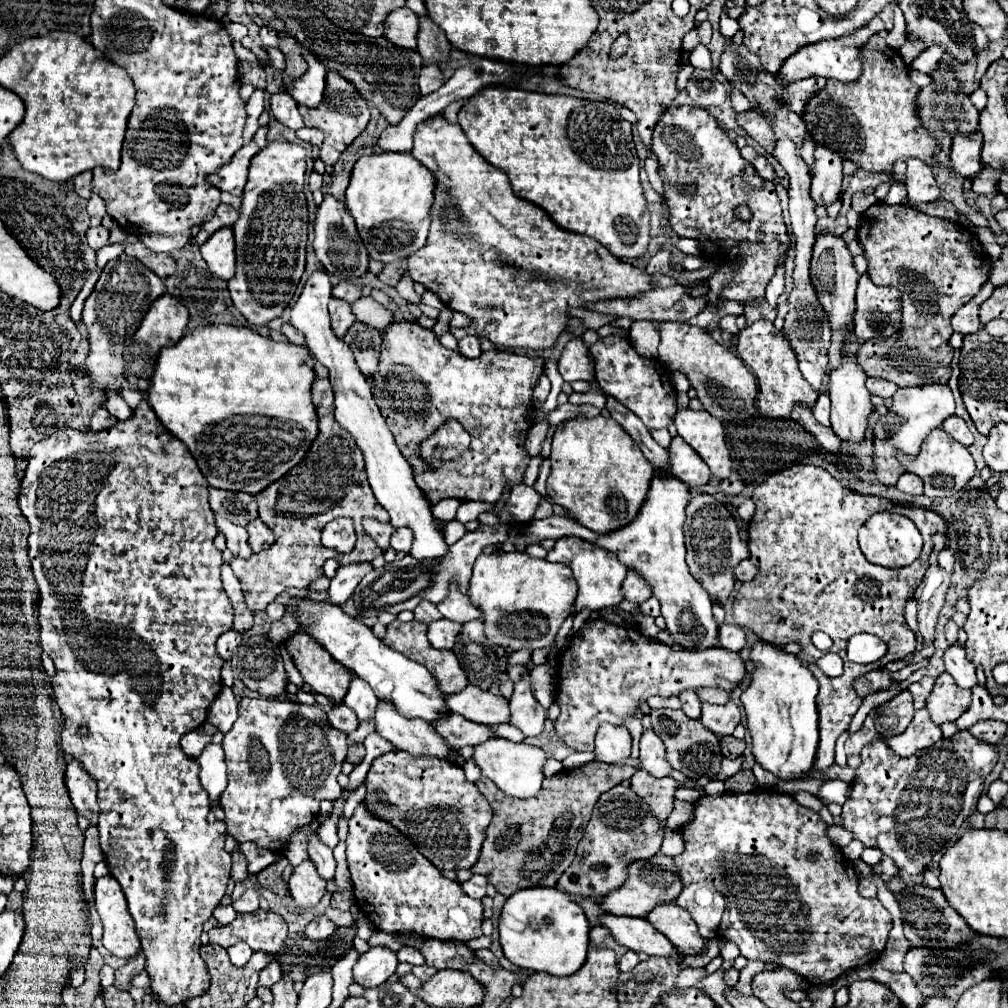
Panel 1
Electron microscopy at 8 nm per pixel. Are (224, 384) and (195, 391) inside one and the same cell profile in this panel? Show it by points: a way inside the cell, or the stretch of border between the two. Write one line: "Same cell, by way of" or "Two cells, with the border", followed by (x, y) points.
Same cell, by way of (209, 391)

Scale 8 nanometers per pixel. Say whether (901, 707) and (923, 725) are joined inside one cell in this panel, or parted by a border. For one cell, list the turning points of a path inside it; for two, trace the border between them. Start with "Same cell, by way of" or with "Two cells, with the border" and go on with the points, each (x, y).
Two cells, with the border (885, 738), (902, 734), (909, 727), (909, 724), (911, 724), (911, 722), (913, 721), (916, 709)

